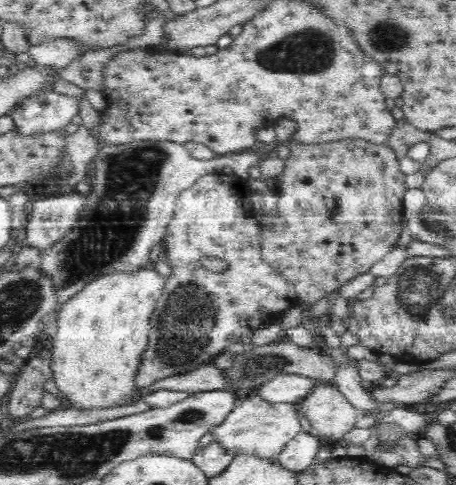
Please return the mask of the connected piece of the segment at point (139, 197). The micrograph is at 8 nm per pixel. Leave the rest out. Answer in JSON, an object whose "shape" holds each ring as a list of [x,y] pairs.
{"shape":[[[87,119],[87,131],[95,137],[99,147],[99,153],[94,159],[93,173],[95,173],[95,177],[89,181],[91,191],[87,201],[84,201],[82,208],[78,211],[77,221],[70,229],[69,235],[65,234],[61,241],[56,241],[43,251],[39,250],[38,260],[35,264],[37,271],[50,281],[55,297],[55,305],[42,317],[41,337],[43,341],[47,341],[55,335],[59,313],[66,307],[67,301],[73,300],[94,281],[105,276],[119,275],[119,273],[123,273],[125,276],[134,276],[135,273],[150,267],[149,254],[155,245],[159,245],[159,241],[163,241],[168,225],[174,217],[178,194],[183,189],[187,189],[207,173],[219,172],[223,169],[233,170],[234,175],[246,181],[249,179],[248,169],[258,165],[261,162],[261,156],[274,146],[272,144],[260,146],[257,149],[247,149],[217,156],[209,161],[201,161],[201,159],[194,159],[184,145],[166,141],[134,141],[124,144],[107,142],[101,138],[101,132],[99,132],[95,119]]]}

